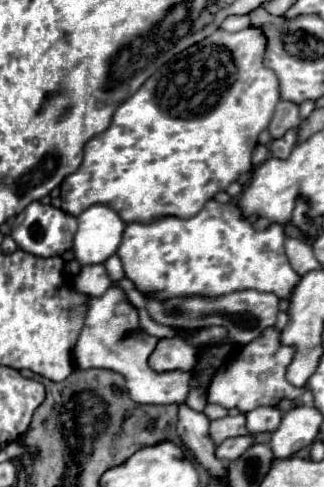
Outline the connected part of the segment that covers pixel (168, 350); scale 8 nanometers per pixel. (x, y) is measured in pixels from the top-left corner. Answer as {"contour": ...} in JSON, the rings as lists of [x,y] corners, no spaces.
{"contour":[[[181,336],[159,340],[155,352],[149,358],[149,364],[157,372],[167,370],[193,370],[197,364],[197,348],[189,346]]]}

